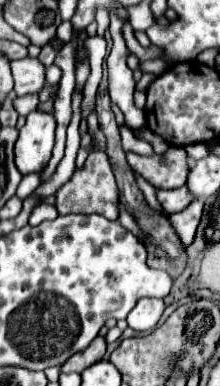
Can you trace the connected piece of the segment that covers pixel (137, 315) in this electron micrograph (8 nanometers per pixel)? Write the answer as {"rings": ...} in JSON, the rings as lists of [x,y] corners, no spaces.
{"rings":[[[142,298],[128,314],[128,326],[136,332],[152,332],[164,312],[166,304],[160,298]]]}

